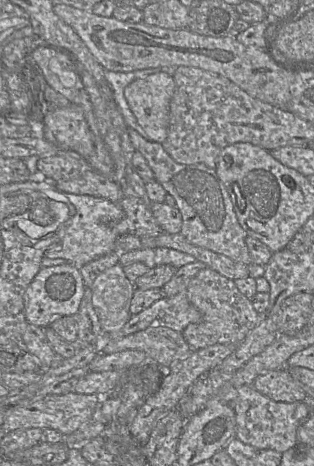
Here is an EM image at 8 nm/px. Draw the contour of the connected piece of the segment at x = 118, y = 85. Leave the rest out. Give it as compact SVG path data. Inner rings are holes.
M161 67L135 70L130 72L114 72L105 69L105 78L113 91L113 99L118 105L123 118L129 128L136 130L142 137L149 140L149 137L139 125L129 104L125 98L125 88L136 79L143 79L153 73L161 72Z

